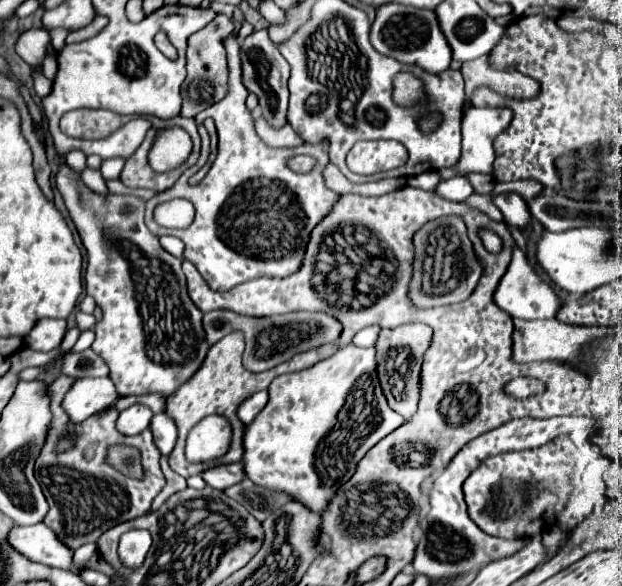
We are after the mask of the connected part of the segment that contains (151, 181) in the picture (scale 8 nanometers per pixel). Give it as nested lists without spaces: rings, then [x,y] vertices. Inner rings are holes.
[[[147,117],[153,127],[147,131],[145,141],[141,143],[141,147],[133,153],[133,157],[127,159],[123,173],[121,173],[121,181],[127,187],[143,187],[143,189],[153,189],[153,191],[165,191],[169,189],[181,175],[181,169],[175,169],[171,173],[153,173],[149,163],[147,163],[147,149],[151,147],[153,139],[155,139],[155,129],[161,127],[161,119],[157,117]]]

